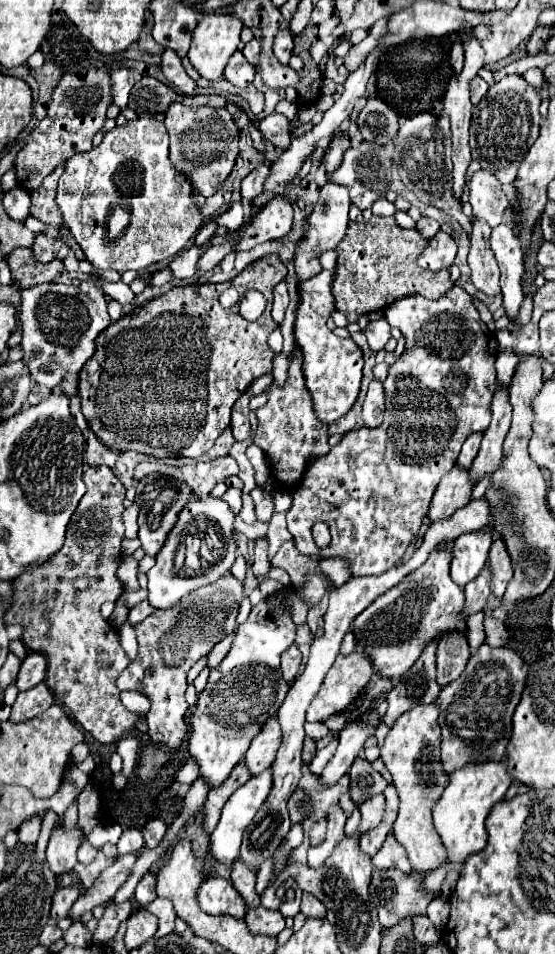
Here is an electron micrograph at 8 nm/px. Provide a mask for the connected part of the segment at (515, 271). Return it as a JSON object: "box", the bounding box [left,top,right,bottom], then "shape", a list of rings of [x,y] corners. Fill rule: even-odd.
{"box":[491,223,523,319],"shape":[[[501,223],[491,233],[491,249],[501,267],[501,293],[503,307],[509,319],[517,319],[519,307],[523,303],[521,275],[523,275],[523,249],[515,235],[515,227]]]}

